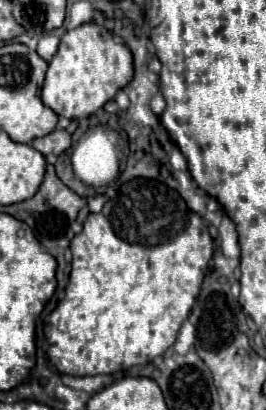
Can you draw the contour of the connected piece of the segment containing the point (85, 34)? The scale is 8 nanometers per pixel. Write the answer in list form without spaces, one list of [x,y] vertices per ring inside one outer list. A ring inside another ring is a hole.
[[[84,23],[64,33],[58,53],[48,63],[42,103],[66,119],[86,119],[124,89],[134,77],[132,53],[112,33],[96,23]]]

